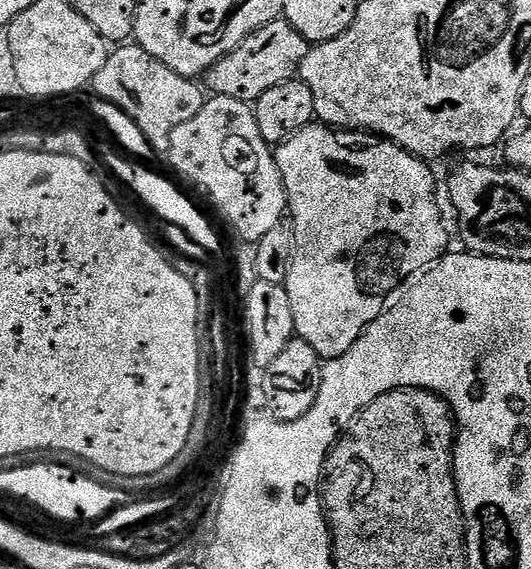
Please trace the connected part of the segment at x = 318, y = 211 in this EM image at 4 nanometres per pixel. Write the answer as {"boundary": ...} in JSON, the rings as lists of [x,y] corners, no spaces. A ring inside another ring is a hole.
{"boundary":[[[320,121],[310,123],[302,131],[295,133],[295,137],[280,144],[276,148],[275,158],[285,186],[287,215],[293,220],[295,245],[297,246],[295,261],[291,263],[291,273],[287,273],[287,281],[283,285],[287,289],[287,297],[291,297],[293,330],[296,338],[307,341],[307,345],[311,345],[311,349],[315,349],[315,353],[319,353],[322,360],[338,359],[343,357],[343,353],[347,353],[347,349],[351,349],[351,345],[355,345],[355,341],[359,341],[367,325],[371,325],[371,321],[375,321],[381,316],[382,311],[386,310],[390,302],[389,295],[396,296],[401,283],[407,282],[412,275],[420,276],[428,272],[430,268],[440,263],[450,250],[449,231],[445,228],[444,221],[441,220],[440,209],[437,208],[437,187],[433,184],[433,171],[429,168],[432,166],[426,160],[418,159],[410,151],[405,151],[398,143],[393,143],[390,139],[382,139],[372,133],[356,129],[337,130],[326,127]]]}

